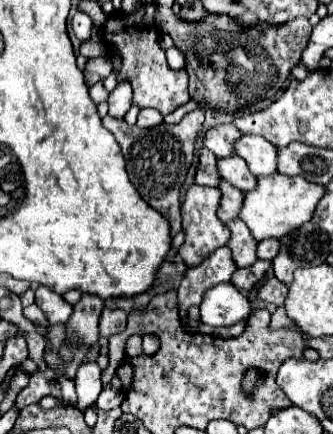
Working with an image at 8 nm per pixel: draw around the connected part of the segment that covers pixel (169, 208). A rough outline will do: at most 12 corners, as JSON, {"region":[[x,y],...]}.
{"region":[[204,107],[152,129],[106,115],[130,183],[182,229],[180,189]]}

